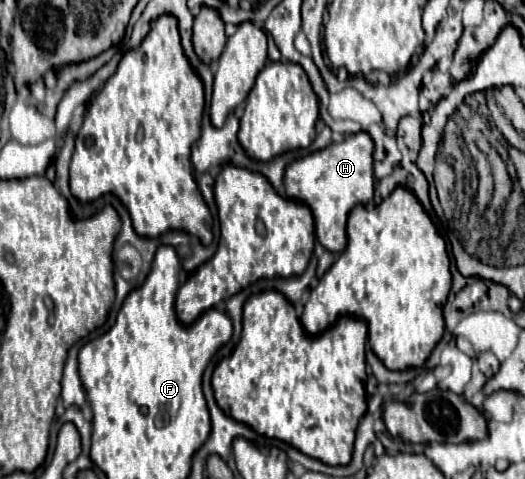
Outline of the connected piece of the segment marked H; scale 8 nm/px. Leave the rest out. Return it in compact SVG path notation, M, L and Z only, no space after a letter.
M367 133L347 135L341 143L315 151L285 169L285 195L313 211L317 241L333 255L347 245L345 223L355 205L367 205L373 199L373 141Z

